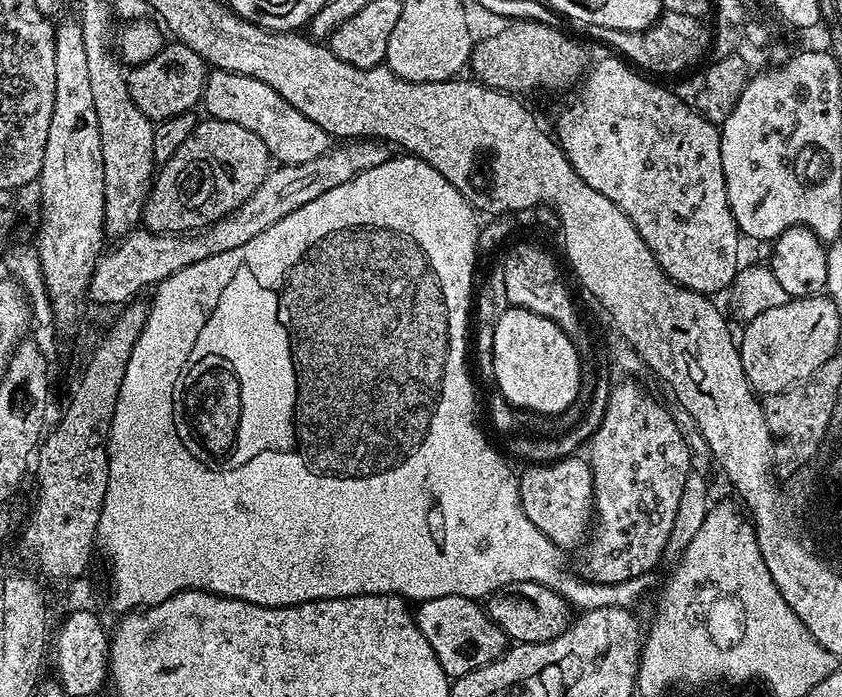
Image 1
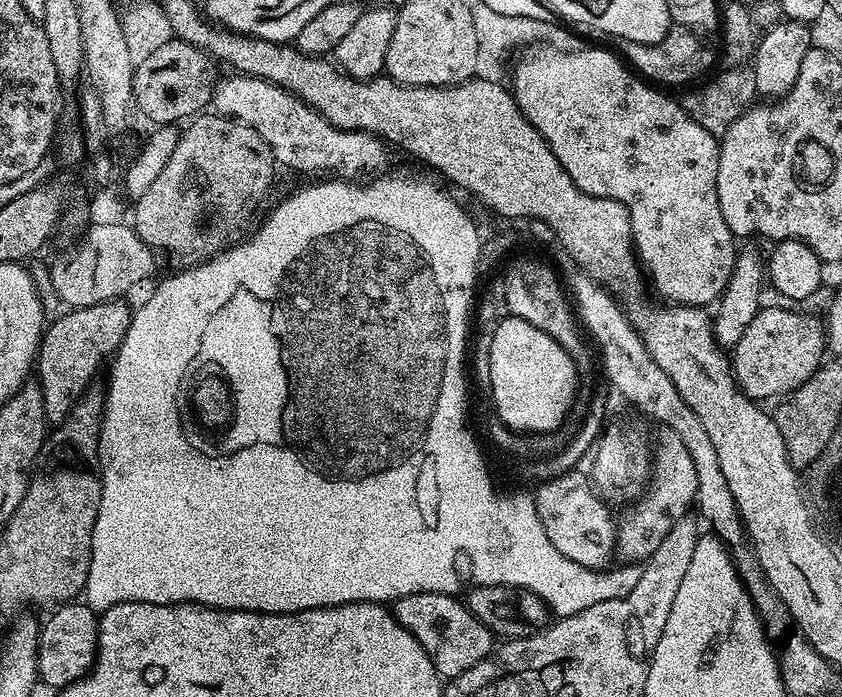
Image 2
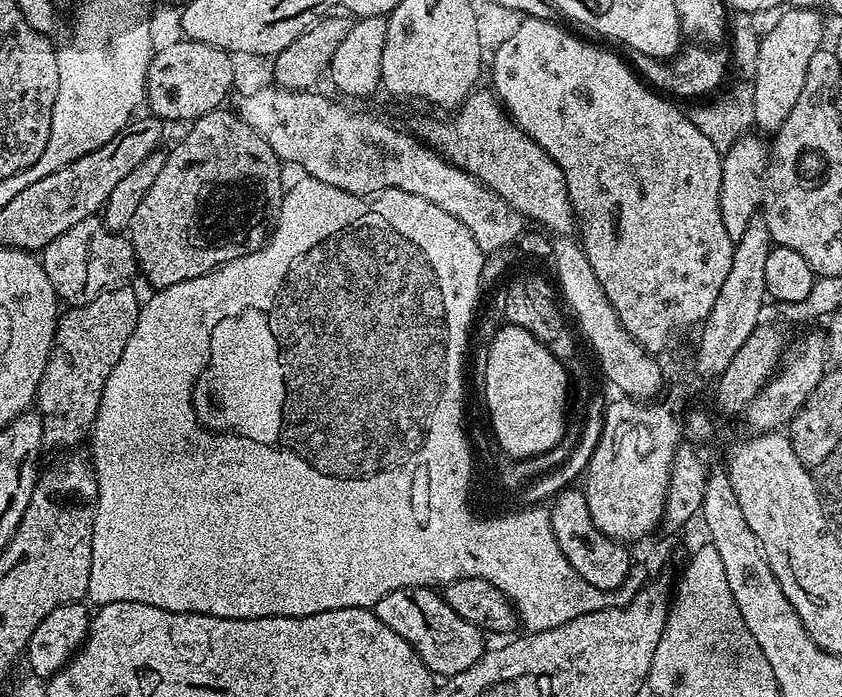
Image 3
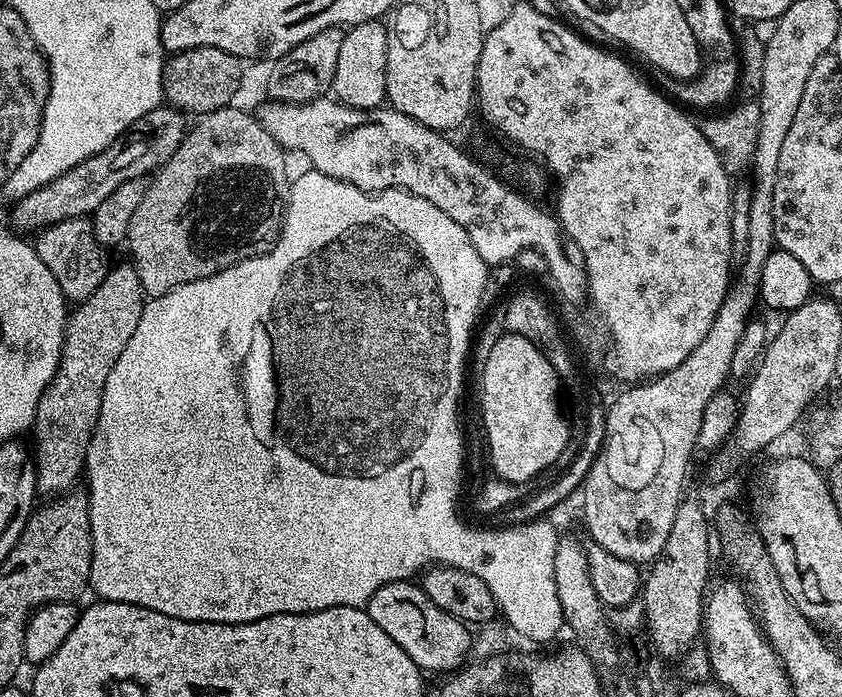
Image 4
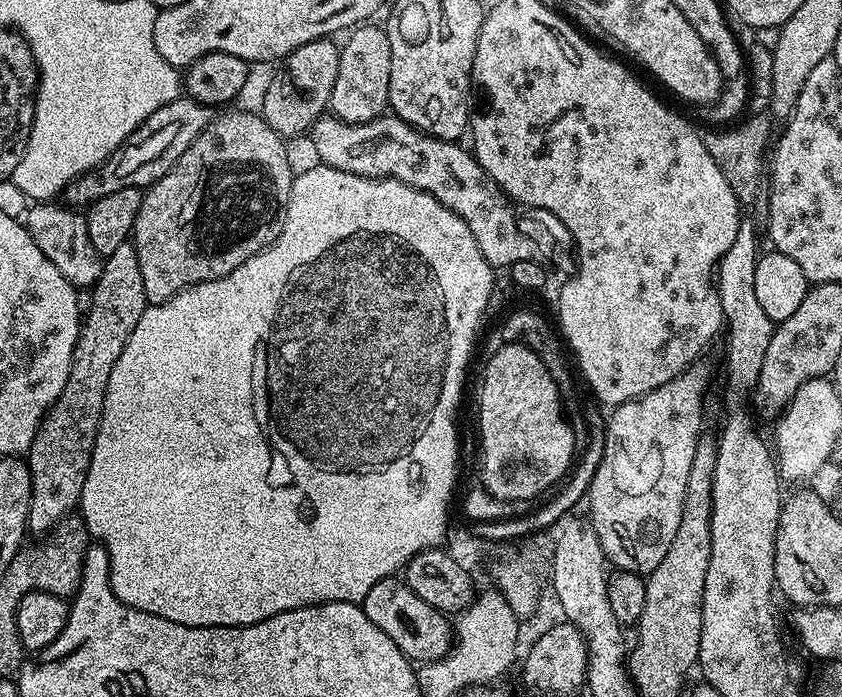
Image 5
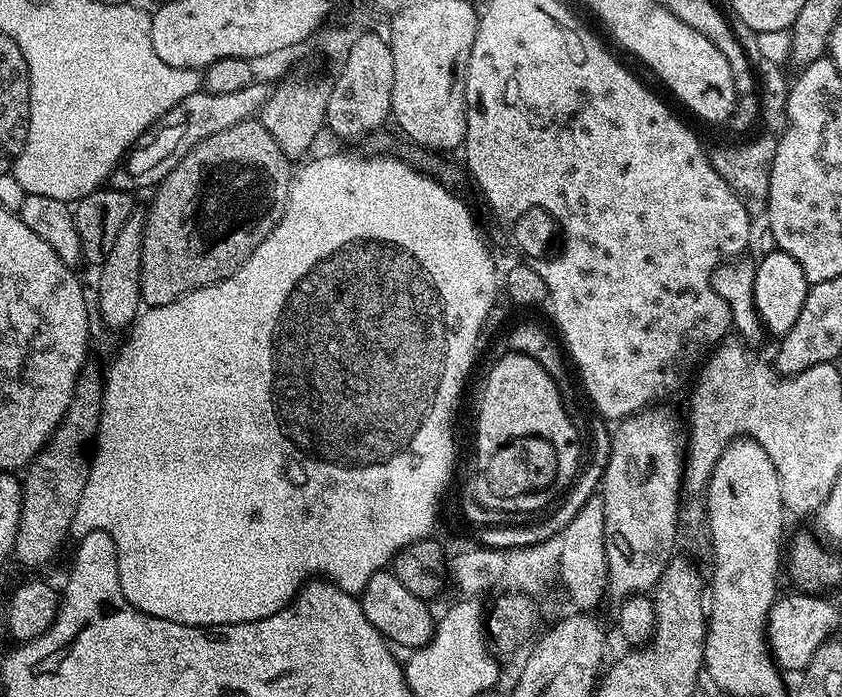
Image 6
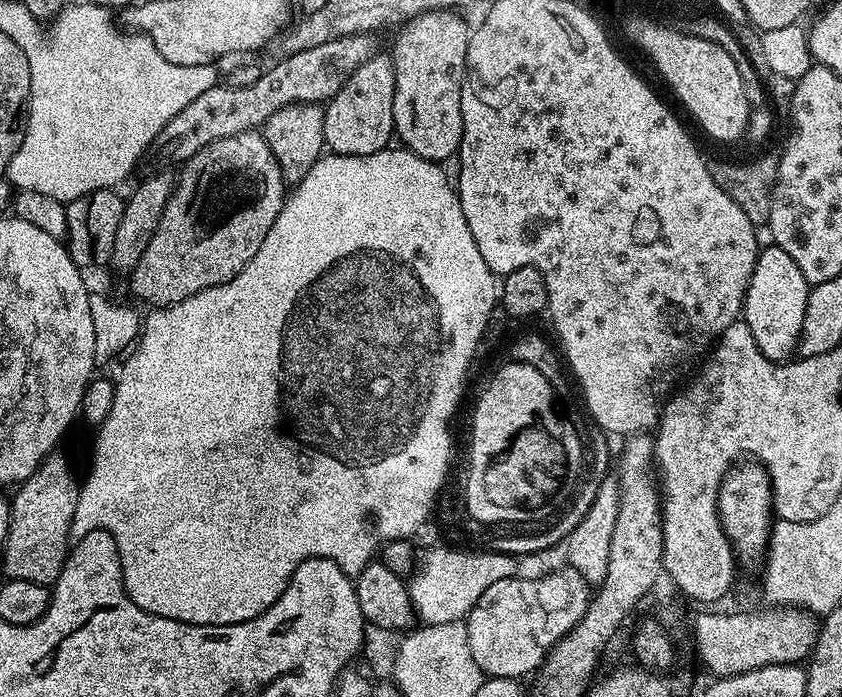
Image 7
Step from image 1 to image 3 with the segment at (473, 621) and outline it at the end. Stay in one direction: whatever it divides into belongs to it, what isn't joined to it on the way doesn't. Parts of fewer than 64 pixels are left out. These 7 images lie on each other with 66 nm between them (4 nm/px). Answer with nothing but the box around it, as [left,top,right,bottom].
[376,588,486,678]

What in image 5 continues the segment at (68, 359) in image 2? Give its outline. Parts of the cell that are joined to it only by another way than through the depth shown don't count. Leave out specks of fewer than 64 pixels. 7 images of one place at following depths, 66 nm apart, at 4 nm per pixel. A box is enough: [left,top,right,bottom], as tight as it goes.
[26,243,149,534]

